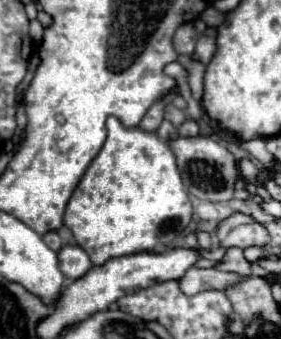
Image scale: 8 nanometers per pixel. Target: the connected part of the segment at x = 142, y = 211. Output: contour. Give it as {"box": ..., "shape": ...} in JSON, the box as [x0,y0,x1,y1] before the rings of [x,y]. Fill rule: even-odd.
{"box":[63,117,191,267],"shape":[[[117,117],[107,119],[107,141],[99,155],[91,161],[89,169],[81,177],[77,189],[73,191],[63,223],[71,229],[79,247],[91,257],[91,263],[101,267],[113,257],[131,255],[139,251],[153,251],[159,243],[159,249],[167,249],[171,241],[187,227],[191,221],[191,201],[183,187],[181,175],[175,165],[175,155],[167,141],[157,133],[147,133],[139,127],[125,127]]]}

